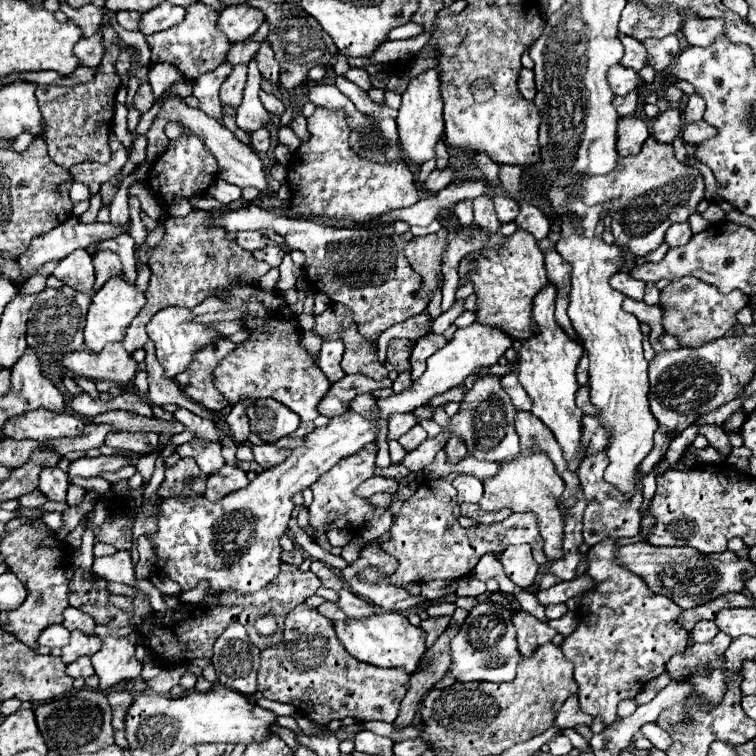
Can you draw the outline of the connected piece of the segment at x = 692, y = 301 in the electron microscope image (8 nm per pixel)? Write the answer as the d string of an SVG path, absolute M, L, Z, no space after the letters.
M699 278L673 280L661 290L661 308L665 314L665 320L663 320L665 328L671 334L679 336L681 346L691 346L691 348L695 348L697 344L703 344L703 340L715 340L731 332L733 326L737 324L737 318L735 318L737 310L741 310L747 304L749 304L747 294L737 290L723 294L715 286L705 284Z

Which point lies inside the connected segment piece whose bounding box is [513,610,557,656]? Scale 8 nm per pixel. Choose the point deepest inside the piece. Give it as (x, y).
(530, 632)

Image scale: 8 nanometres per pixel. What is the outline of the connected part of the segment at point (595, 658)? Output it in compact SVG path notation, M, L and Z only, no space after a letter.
M607 538L589 548L587 552L589 564L587 564L585 574L593 578L595 586L587 590L587 594L581 600L579 626L561 644L563 654L575 666L573 676L575 676L575 682L579 684L577 696L579 696L581 712L603 720L605 726L611 726L617 720L617 704L625 698L635 698L635 694L643 688L643 684L663 674L665 662L673 654L683 652L689 640L689 632L677 624L681 608L673 604L673 600L669 600L667 596L653 594L649 586L637 574L629 572L617 562L617 548L619 548L617 542L619 540L615 538Z

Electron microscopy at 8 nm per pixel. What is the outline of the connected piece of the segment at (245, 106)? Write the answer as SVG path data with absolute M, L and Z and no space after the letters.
M251 60L249 62L249 80L245 86L243 102L237 108L237 126L243 128L245 132L265 128L271 122L271 114L263 108L263 104L259 100L261 80L263 80L263 76L261 76L255 60Z

